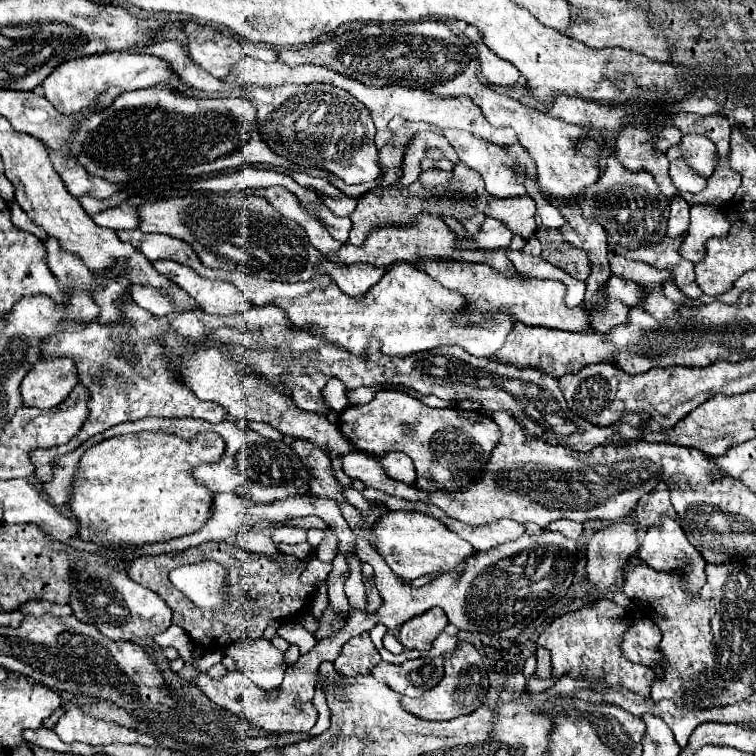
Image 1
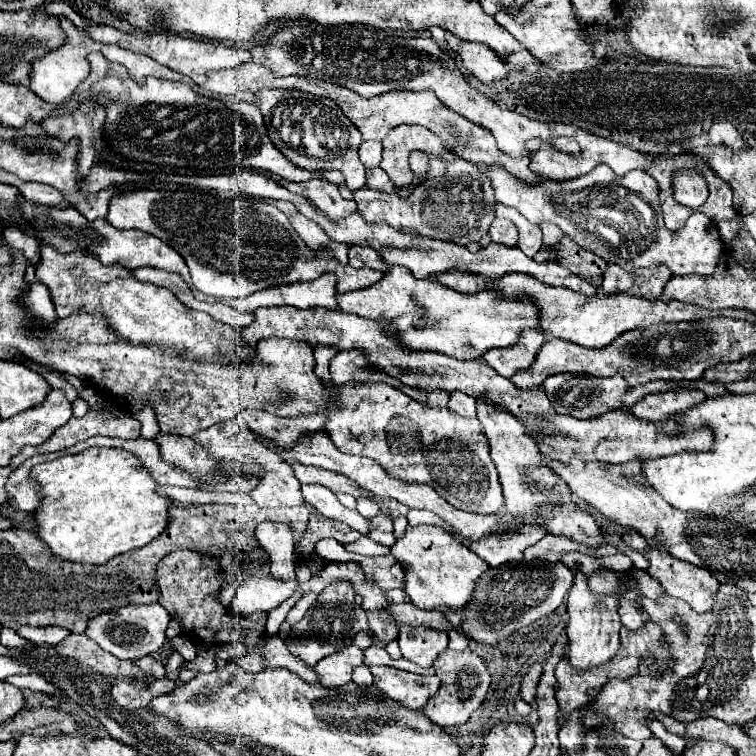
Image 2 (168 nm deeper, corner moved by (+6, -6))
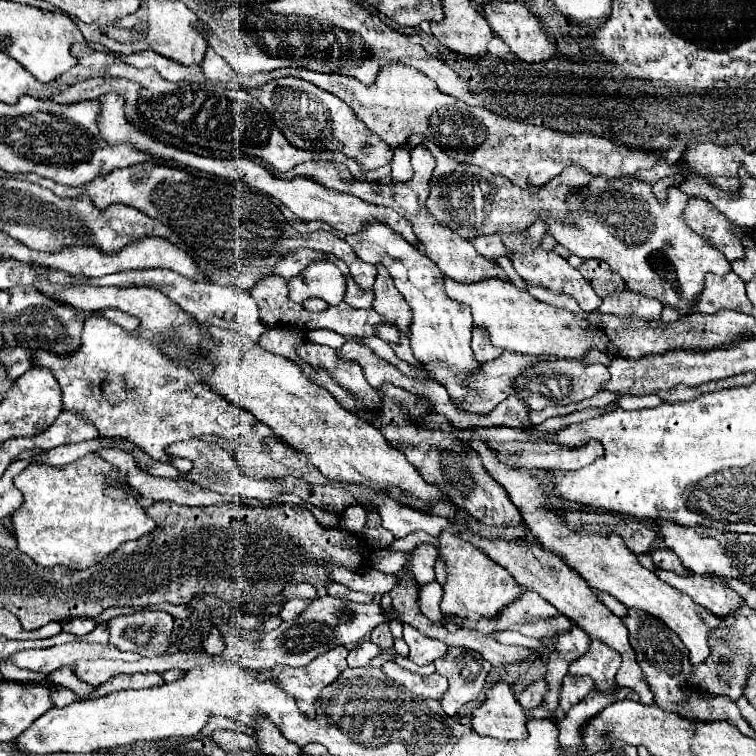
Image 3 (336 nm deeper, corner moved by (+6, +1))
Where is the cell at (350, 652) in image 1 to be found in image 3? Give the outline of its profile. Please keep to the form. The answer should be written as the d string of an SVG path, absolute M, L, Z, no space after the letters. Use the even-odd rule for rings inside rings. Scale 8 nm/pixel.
M333 648L315 660L311 660L303 668L289 668L283 666L273 678L281 688L295 698L301 712L305 712L307 718L317 716L315 714L315 700L321 696L323 686L337 680L337 676L347 668L347 648Z

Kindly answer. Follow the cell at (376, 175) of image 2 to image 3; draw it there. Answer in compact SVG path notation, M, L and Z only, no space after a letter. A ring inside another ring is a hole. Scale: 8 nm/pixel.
M209 46L201 66L209 80L239 82L241 86L247 86L247 88L263 84L263 78L275 80L283 76L297 76L297 78L309 80L317 84L319 88L325 88L333 92L335 96L339 96L341 100L345 100L355 110L357 118L371 132L379 134L383 142L391 144L391 150L395 150L397 144L405 144L409 136L421 134L433 140L449 158L457 162L469 162L469 164L481 166L495 176L505 176L519 188L525 188L529 178L533 180L533 184L545 186L549 180L559 176L569 166L581 166L589 174L607 176L609 180L635 182L639 180L641 170L649 170L651 166L657 164L657 158L651 152L641 152L641 150L635 152L635 150L617 146L611 140L605 140L601 136L561 134L549 128L499 118L485 108L467 106L459 102L457 98L439 92L433 80L429 80L425 74L405 64L383 66L373 84L363 84L351 76L325 74L325 72L315 72L307 68L279 68L279 70L267 72L261 78L259 76L245 78L237 74L227 64L227 60L215 54L215 50Z

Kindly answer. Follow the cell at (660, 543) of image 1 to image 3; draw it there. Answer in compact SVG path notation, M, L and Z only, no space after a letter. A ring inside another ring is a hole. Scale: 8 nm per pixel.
M661 568L657 570L657 576L663 582L669 582L673 588L685 592L699 606L711 610L717 616L731 616L741 608L741 596L709 576L677 576L675 572L667 572Z

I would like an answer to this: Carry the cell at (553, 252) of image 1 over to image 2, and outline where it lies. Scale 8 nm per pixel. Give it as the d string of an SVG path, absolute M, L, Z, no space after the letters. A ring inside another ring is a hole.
M563 235L563 239L555 247L549 247L549 251L553 251L557 255L555 263L573 271L575 275L579 275L593 287L601 285L601 275L607 267L607 261L603 261L601 257L597 257L591 251L585 251L571 237Z

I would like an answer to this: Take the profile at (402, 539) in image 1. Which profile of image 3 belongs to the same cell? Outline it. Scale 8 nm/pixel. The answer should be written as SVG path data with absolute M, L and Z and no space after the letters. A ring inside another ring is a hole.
M443 532L439 536L441 542L441 556L447 562L447 582L443 584L443 602L441 610L447 616L461 616L467 620L481 620L481 618L497 618L499 612L515 602L523 590L521 586L501 568L497 562L493 562L485 552L481 552L477 546L469 544L457 534Z

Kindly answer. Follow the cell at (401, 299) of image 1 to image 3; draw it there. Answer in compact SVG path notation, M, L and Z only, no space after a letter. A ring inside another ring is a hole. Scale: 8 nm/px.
M445 278L445 292L473 310L475 324L483 326L489 332L491 344L501 350L511 350L517 354L533 354L533 356L555 356L559 360L573 358L583 360L589 350L607 352L609 338L603 332L593 330L585 320L575 314L555 308L551 304L539 302L531 294L519 290L513 282L505 282L499 278L489 278L477 284L459 284Z

